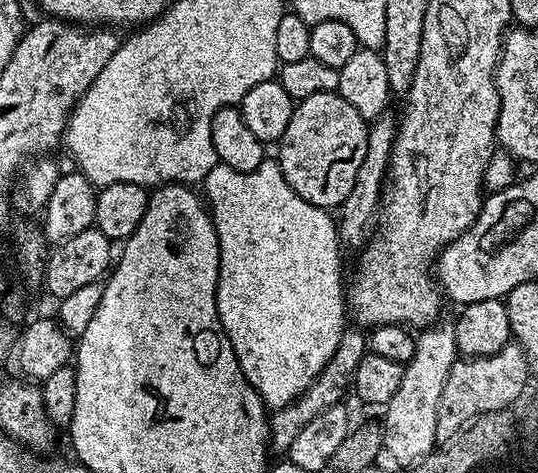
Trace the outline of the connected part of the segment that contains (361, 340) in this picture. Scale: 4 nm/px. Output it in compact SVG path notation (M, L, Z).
M347 330L342 333L340 346L336 346L336 354L326 363L322 373L311 382L308 390L304 390L304 394L297 396L288 406L273 409L268 420L268 444L271 449L290 449L296 434L300 434L300 430L304 430L304 426L308 426L308 422L316 418L316 414L347 399L346 392L348 396L348 389L354 383L356 366L360 364L360 358L368 355L367 333L362 330L354 331L358 332Z

